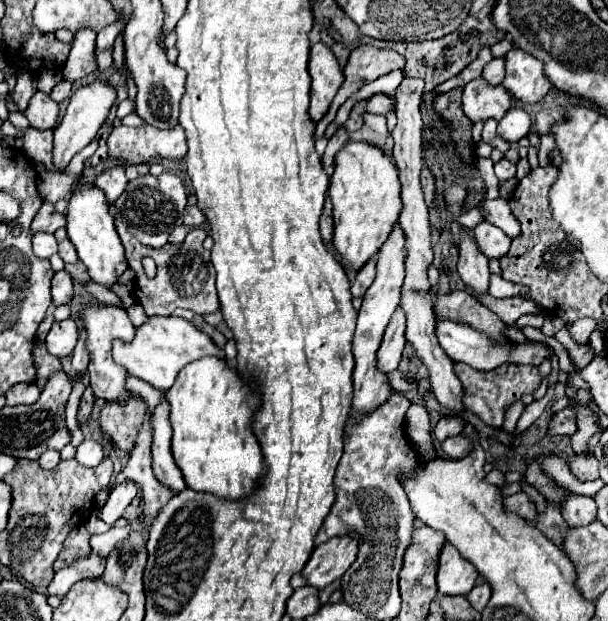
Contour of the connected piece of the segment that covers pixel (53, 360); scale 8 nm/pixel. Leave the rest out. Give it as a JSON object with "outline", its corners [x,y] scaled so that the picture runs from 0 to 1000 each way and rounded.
{"outline":[[[64,543],[58,546],[54,578],[58,578],[58,591],[61,591],[61,620],[71,626],[71,623],[77,620],[81,601],[97,597],[97,594],[104,594],[104,591],[100,591],[100,581],[97,581],[94,575],[87,575],[87,572],[77,568],[77,562],[74,562],[74,546],[67,549]]]}

